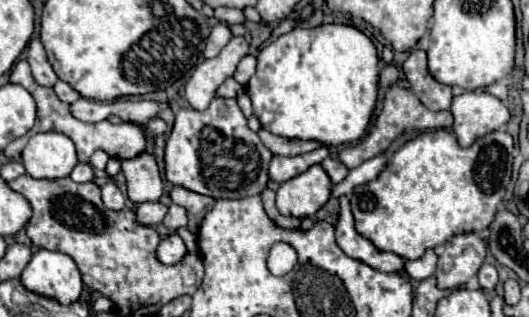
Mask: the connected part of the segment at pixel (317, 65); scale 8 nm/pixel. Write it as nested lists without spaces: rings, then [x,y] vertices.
[[[321,24],[317,28],[293,28],[279,36],[257,56],[257,72],[247,84],[253,114],[261,126],[283,138],[315,140],[325,146],[357,142],[371,122],[379,90],[379,54],[369,36],[347,24]]]

